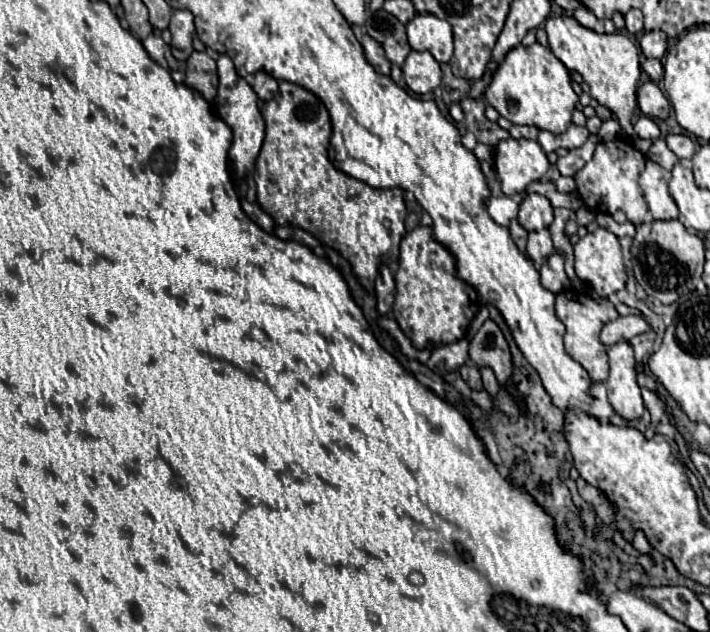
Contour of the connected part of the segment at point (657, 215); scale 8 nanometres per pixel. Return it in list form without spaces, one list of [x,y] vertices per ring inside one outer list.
[[[647,160],[647,166],[641,172],[639,184],[643,188],[643,194],[649,204],[649,212],[653,216],[653,220],[673,220],[679,216],[677,204],[673,202],[673,198],[667,190],[669,178],[671,178],[671,172],[667,172],[659,164]]]

